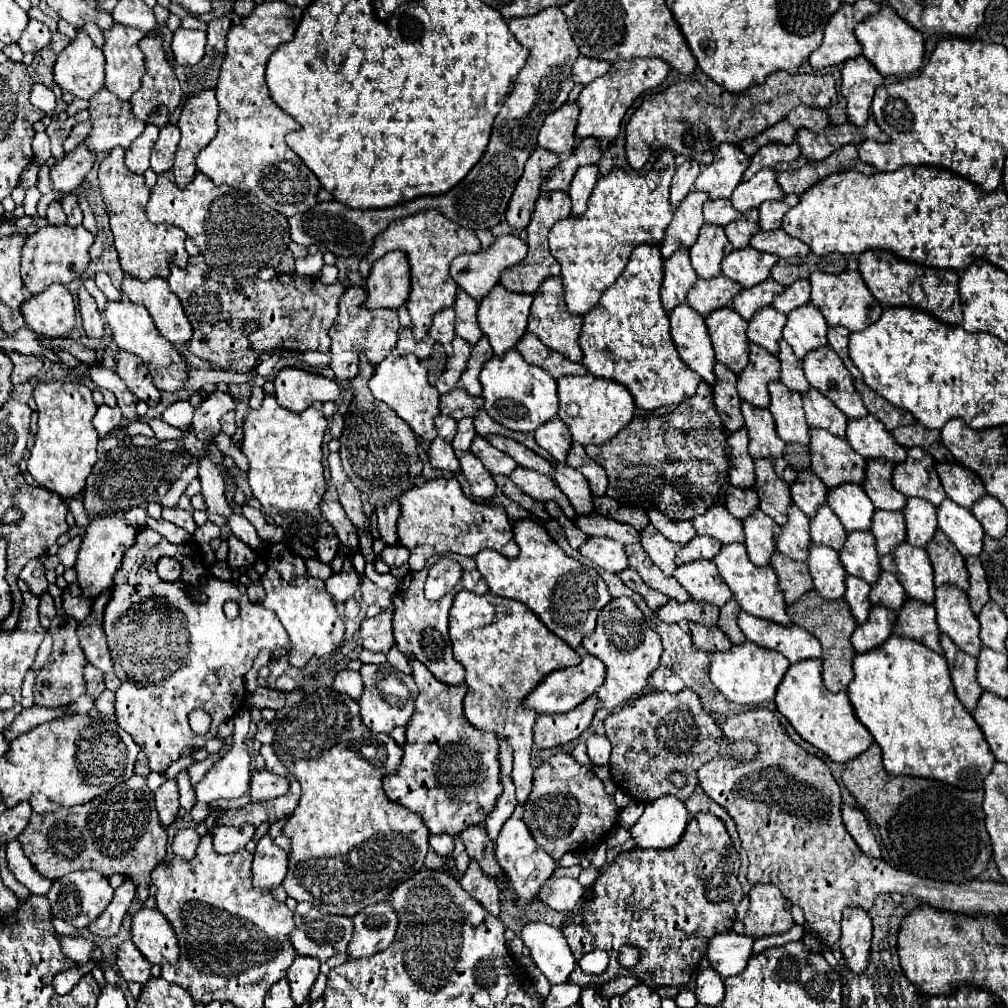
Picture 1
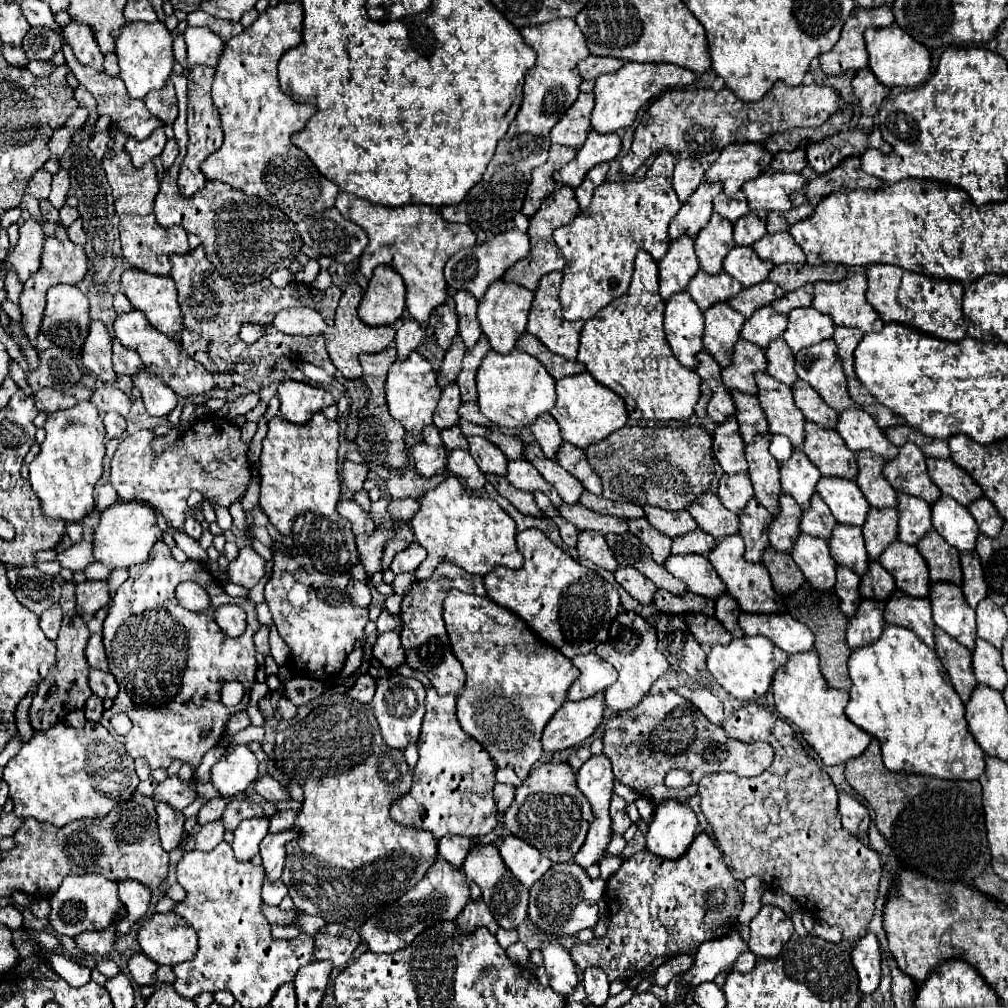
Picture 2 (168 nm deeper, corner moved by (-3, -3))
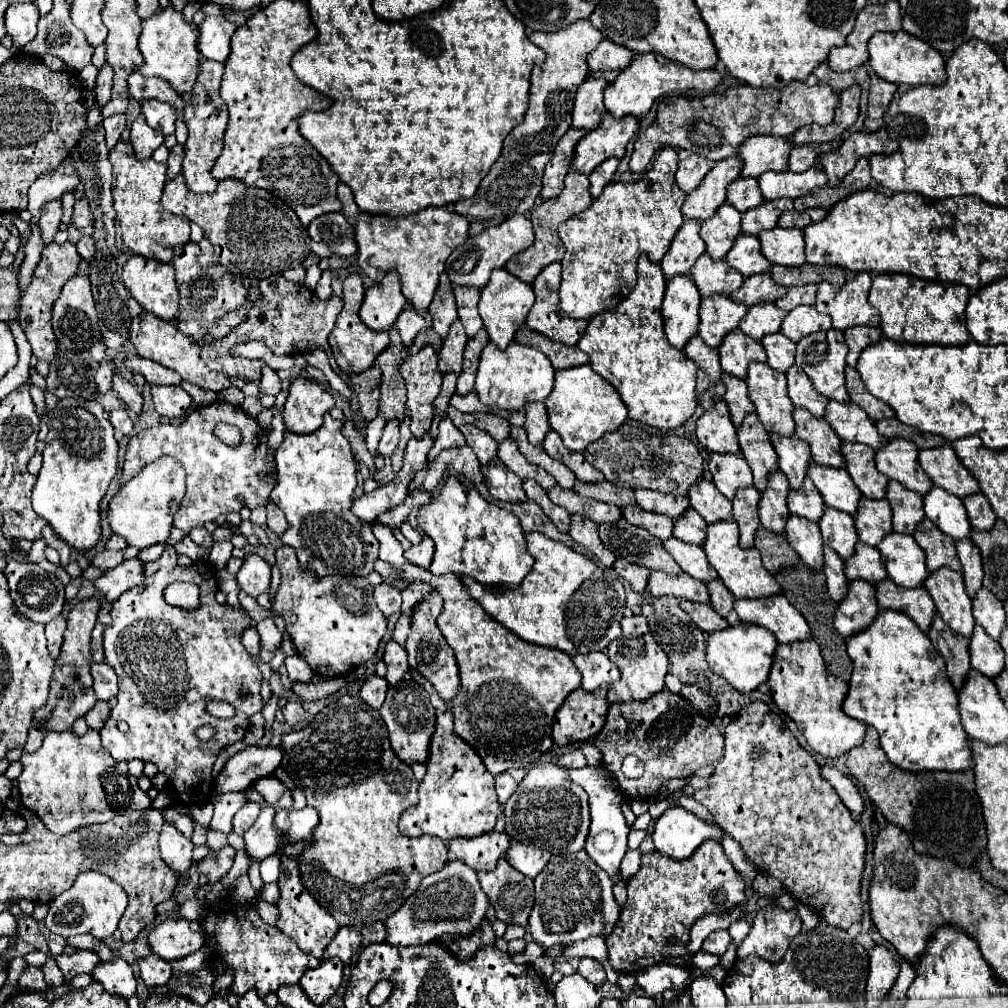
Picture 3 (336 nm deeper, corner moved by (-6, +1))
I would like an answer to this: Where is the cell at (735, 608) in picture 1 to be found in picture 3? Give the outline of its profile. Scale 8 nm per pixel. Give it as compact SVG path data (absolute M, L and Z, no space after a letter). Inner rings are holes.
M716 579L708 583L708 589L710 589L710 605L714 607L714 611L718 611L730 625L740 625L738 613L734 611L734 595L726 589L726 585L722 585L722 581Z

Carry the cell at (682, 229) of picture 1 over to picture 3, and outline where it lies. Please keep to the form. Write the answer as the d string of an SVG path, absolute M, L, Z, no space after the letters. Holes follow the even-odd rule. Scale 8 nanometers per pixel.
M730 157L726 161L718 161L710 173L702 179L698 189L690 193L682 205L682 215L686 219L710 219L716 209L726 201L726 187L740 177L740 161L738 157Z

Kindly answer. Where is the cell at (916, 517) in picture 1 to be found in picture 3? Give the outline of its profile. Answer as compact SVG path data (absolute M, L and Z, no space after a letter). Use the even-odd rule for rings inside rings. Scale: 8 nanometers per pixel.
M890 481L886 499L890 501L892 513L894 513L894 519L892 519L894 531L912 535L916 531L916 525L922 521L922 517L926 517L924 515L924 497L920 493L906 489L898 481Z

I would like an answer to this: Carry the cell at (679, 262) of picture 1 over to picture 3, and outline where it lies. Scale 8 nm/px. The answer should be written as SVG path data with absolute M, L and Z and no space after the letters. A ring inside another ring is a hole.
M684 221L676 233L668 253L660 261L664 277L670 281L676 275L688 275L696 259L706 251L706 245L700 241L700 221Z

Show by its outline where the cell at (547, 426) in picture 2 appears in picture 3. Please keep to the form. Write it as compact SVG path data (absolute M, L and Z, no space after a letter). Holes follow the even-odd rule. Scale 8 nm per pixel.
M530 403L526 405L526 433L528 433L528 441L530 445L542 445L550 425L548 425L548 411L544 407L544 403Z

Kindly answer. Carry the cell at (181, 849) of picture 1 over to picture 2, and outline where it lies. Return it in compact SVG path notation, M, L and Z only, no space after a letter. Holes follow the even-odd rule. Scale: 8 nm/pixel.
M213 821L201 827L201 831L195 837L195 847L199 851L211 851L215 845L219 845L223 841L225 829L223 829L223 821Z

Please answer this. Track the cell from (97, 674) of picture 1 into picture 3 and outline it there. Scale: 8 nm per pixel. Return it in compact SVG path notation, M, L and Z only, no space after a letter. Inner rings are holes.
M96 701L94 707L84 715L84 719L86 719L88 727L92 727L92 729L102 729L104 721L108 719L108 713L110 713L108 703L106 703L106 701Z

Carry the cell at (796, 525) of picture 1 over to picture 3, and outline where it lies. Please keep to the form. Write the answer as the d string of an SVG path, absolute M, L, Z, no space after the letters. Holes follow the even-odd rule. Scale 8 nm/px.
M780 471L772 473L768 487L766 491L762 491L762 499L758 505L760 523L772 533L780 533L780 535L784 533L786 521L790 517L788 493L790 493L790 485L786 477Z

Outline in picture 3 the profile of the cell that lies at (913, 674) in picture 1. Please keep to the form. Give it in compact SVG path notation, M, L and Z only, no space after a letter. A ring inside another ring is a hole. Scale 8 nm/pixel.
M882 611L876 621L846 641L848 655L854 663L844 713L872 725L880 735L880 745L890 763L906 771L966 771L974 767L968 735L960 723L958 693L946 677L942 657L936 653L932 641L906 617L896 611Z

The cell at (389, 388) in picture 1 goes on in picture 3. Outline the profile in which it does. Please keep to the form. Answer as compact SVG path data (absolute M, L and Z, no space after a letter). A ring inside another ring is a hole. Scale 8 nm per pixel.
M430 345L420 349L416 355L406 355L400 365L400 375L406 381L410 411L410 431L414 437L422 437L432 423L432 403L440 393L442 373L438 371L438 357Z

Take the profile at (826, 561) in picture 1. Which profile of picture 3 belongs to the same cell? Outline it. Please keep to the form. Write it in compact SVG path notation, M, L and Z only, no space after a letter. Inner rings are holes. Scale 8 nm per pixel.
M790 515L786 521L786 537L790 541L790 547L800 555L800 559L808 567L822 571L824 541L822 541L822 533L820 533L818 523Z

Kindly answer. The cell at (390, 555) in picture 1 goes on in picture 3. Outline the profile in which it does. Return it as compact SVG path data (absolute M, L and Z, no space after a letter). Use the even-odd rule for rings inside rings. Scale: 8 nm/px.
M424 535L424 537L422 537L422 543L410 547L410 549L404 553L404 557L406 557L412 565L418 565L418 567L428 569L430 561L432 561L432 547L434 547L434 545L432 545L432 539Z

